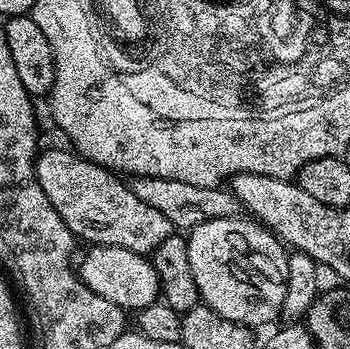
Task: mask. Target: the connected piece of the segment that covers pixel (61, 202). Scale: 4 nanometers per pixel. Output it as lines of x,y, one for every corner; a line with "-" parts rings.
42,149
37,155
36,164
39,188
43,188
47,200
51,200
55,212
59,212
63,224
67,224
67,228
72,232
74,239
81,241
82,238
85,244
95,246
127,248
136,254
149,256
152,255
155,248
159,248
159,244
163,244
163,240
167,240
167,236
175,233
175,227
171,224
171,220
167,220
167,216
163,216
163,212
151,208
151,204
139,200
139,196
135,196
132,185
125,183
124,186
120,182
122,179
114,171
89,161
88,158
82,157
72,149

